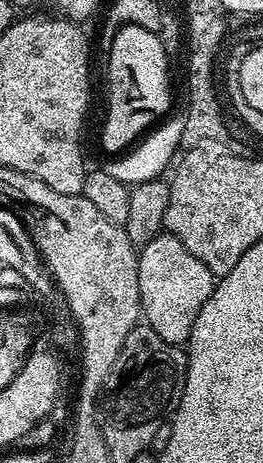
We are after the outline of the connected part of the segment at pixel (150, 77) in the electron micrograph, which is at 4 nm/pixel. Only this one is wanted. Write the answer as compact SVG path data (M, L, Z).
M140 25L121 27L109 40L108 47L110 60L106 63L106 75L110 78L110 108L102 127L102 147L114 151L110 153L122 153L167 114L165 111L170 107L170 63L158 33L140 29Z

